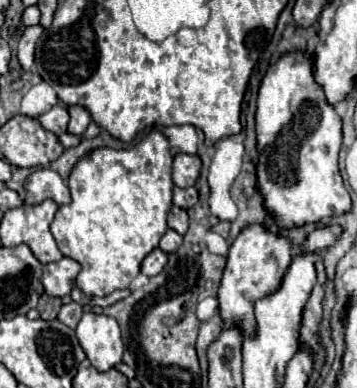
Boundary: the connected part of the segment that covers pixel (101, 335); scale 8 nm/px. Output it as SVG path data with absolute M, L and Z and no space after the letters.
M85 313L77 325L77 339L97 371L113 369L123 357L121 333L113 317Z

